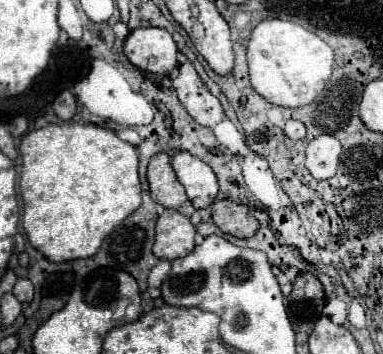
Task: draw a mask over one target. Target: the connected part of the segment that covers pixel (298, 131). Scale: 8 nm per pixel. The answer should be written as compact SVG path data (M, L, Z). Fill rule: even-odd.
M287 121L285 123L285 135L289 137L289 139L303 139L305 137L305 125L301 123L301 121Z

